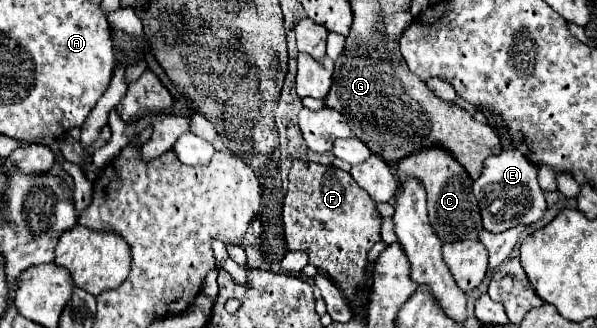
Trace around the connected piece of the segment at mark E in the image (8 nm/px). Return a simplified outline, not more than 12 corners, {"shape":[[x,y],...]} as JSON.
{"shape":[[513,148],[473,182],[483,228],[499,234],[545,214],[537,168]]}

